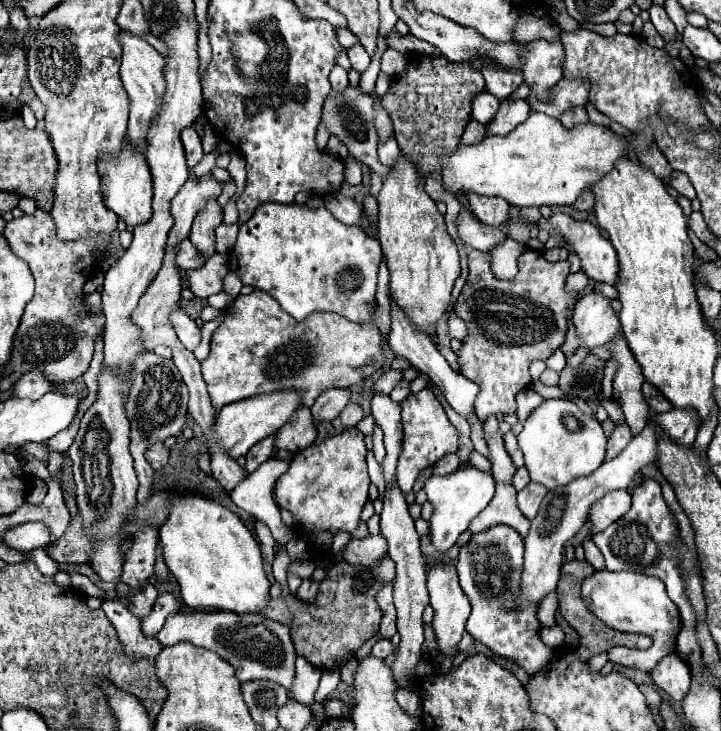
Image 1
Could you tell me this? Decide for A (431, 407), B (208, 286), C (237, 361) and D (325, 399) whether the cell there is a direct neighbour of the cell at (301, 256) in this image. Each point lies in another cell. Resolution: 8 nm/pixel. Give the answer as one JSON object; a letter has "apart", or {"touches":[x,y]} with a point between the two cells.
{"A":"apart","B":{"touches":[228,262]},"C":{"touches":[314,311]},"D":"apart"}

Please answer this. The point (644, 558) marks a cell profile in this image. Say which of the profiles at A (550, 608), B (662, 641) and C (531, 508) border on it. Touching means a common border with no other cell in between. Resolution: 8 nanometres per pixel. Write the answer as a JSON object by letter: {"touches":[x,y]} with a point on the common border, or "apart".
{"A":"apart","B":{"touches":[660,580]},"C":"apart"}

